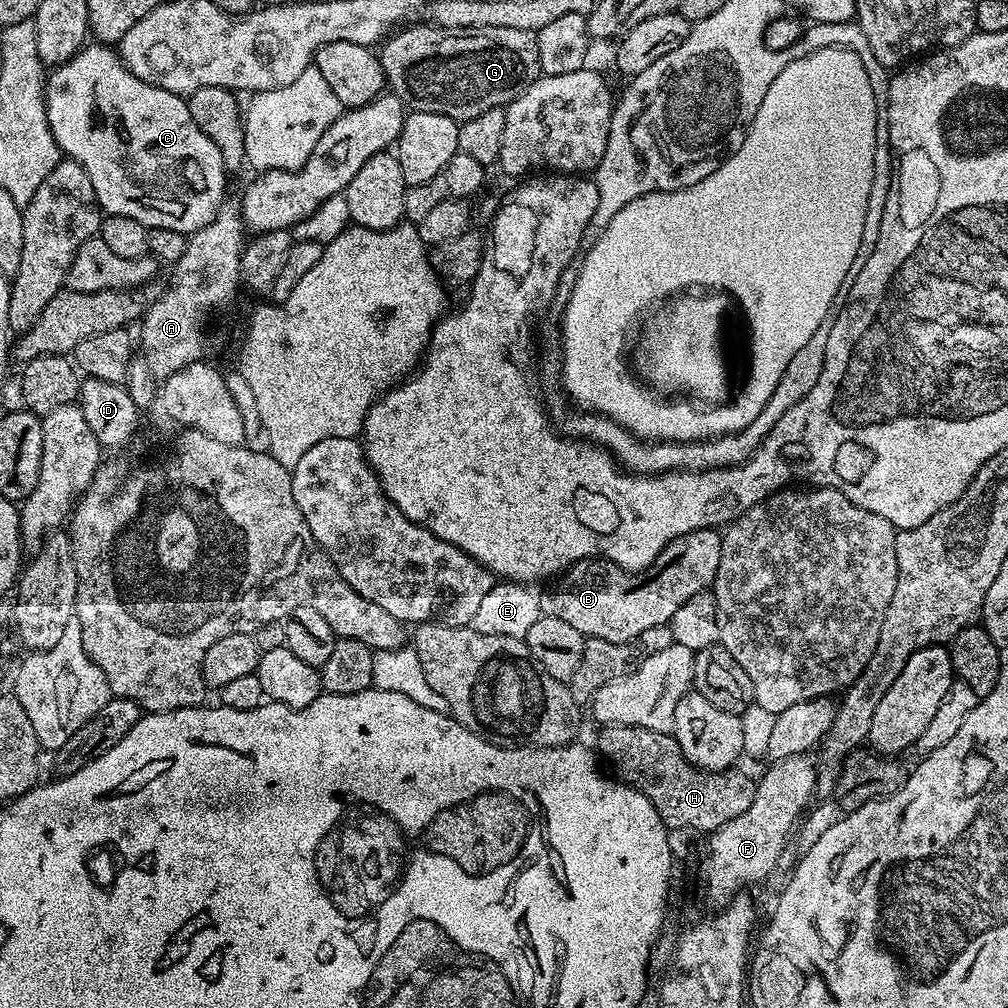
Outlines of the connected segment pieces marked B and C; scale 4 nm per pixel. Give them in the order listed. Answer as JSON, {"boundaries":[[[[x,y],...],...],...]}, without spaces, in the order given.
{"boundaries":[[[[700,528],[674,538],[658,554],[654,570],[627,572],[608,560],[585,558],[568,567],[551,585],[552,592],[539,593],[540,610],[543,615],[562,618],[589,640],[602,638],[606,642],[632,644],[650,626],[668,624],[686,598],[711,589],[720,559],[722,535],[714,528]]],[[[92,42],[81,48],[75,56],[71,56],[66,63],[55,65],[46,76],[44,109],[48,115],[48,125],[52,131],[54,142],[67,159],[77,160],[84,167],[90,183],[94,186],[96,201],[100,203],[101,209],[107,215],[124,215],[126,218],[134,218],[135,221],[144,224],[147,229],[166,227],[167,230],[191,234],[209,224],[218,214],[221,204],[226,199],[224,187],[228,184],[229,176],[222,162],[222,154],[218,154],[218,146],[214,146],[214,142],[210,142],[210,138],[206,138],[206,134],[202,134],[202,130],[194,122],[194,118],[190,118],[188,101],[185,97],[170,94],[170,90],[162,90],[158,86],[150,86],[146,82],[142,82],[125,66],[115,47]]]]}

